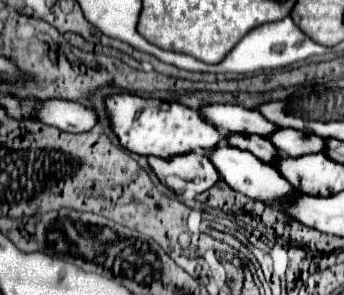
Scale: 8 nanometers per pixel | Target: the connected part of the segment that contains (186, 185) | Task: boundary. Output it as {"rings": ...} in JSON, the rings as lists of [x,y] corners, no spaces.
{"rings":[[[195,150],[193,154],[181,154],[181,158],[173,158],[173,162],[165,158],[147,160],[161,184],[175,190],[177,194],[183,194],[185,190],[201,194],[215,186],[221,178],[221,174],[203,150]]]}

